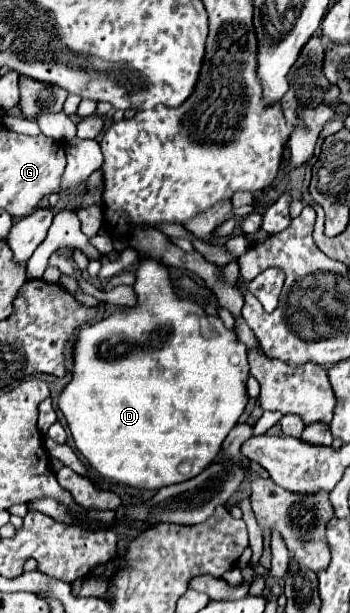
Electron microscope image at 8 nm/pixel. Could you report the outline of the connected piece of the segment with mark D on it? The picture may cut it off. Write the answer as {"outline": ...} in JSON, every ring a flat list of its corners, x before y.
{"outline":[[139,253,139,267,135,271,135,277,137,277,135,285,133,285,133,291,137,295,135,307,115,311,115,313,107,315,105,319,101,319,99,323,93,323,93,325,83,327,79,331,79,335,75,339,75,347,73,347,73,377,59,395,59,409,67,419,75,447,83,453,83,457,89,461,89,465,101,477,117,481,117,483,125,483,125,485,135,487,135,489,157,491,161,487,175,485,175,483,181,483,181,481,187,481,187,479,199,475,217,457,223,439,235,427,237,419,241,417,241,413,247,407,247,401,249,401,249,395,247,395,249,365,247,365,247,347,245,347,245,343,237,341,237,335,233,329,227,329,219,317,207,315,203,311,203,307,197,305,195,301,181,299,175,293,169,269,163,261]]}

